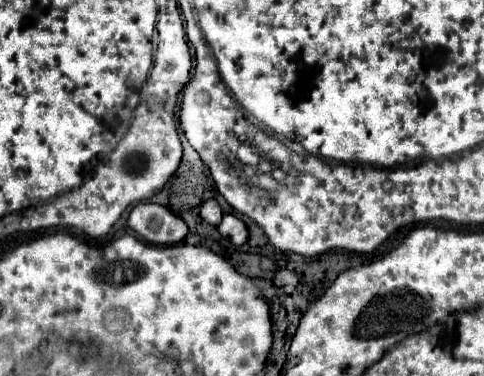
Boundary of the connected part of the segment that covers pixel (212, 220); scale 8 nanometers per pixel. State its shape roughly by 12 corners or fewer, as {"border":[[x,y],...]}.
{"border":[[208,199],[200,209],[200,217],[210,225],[222,219],[216,199]]}

